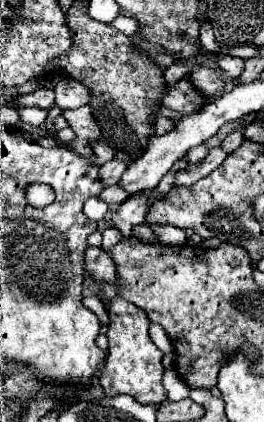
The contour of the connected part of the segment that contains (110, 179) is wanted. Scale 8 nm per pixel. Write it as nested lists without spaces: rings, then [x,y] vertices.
[[[112,159],[112,161],[108,161],[108,163],[104,163],[102,167],[100,167],[100,171],[98,171],[98,175],[100,175],[100,181],[104,183],[104,187],[110,187],[110,185],[114,185],[118,179],[120,179],[120,175],[126,171],[126,163],[122,163],[122,161],[116,161],[116,159]]]

